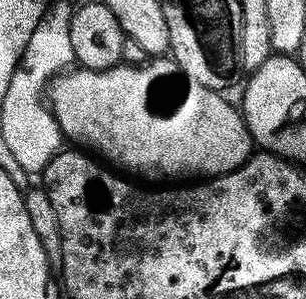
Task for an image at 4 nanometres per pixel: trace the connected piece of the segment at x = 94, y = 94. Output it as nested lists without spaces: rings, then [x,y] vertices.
[[[153,58],[139,65],[120,63],[116,68],[103,70],[73,66],[54,76],[47,87],[48,109],[65,140],[74,140],[74,145],[96,154],[102,161],[141,176],[212,178],[235,170],[249,159],[255,145],[245,117],[221,96],[224,95],[216,88],[186,79],[172,58]]]

